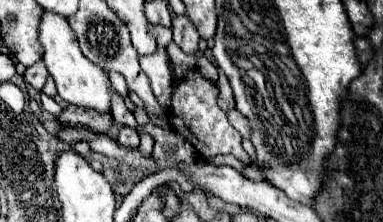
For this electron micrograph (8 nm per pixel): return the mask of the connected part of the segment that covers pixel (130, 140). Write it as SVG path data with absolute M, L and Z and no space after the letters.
M122 127L122 129L120 129L120 135L118 135L116 141L118 141L122 147L136 149L138 143L140 143L140 137L138 137L138 133L136 133L132 127Z

